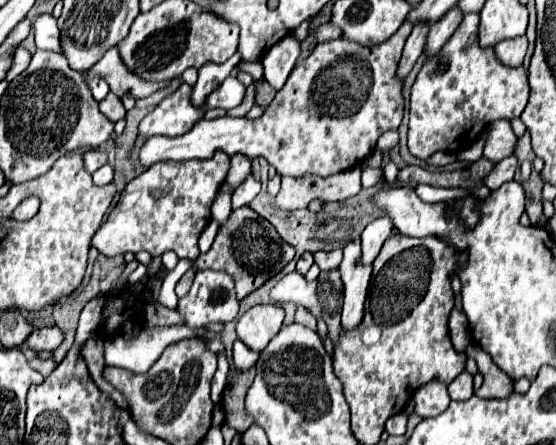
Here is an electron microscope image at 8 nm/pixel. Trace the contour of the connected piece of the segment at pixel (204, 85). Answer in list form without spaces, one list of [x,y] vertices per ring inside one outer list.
[[[237,51],[231,60],[227,60],[225,64],[205,64],[203,68],[199,68],[199,80],[193,88],[191,94],[191,102],[195,102],[195,106],[201,106],[203,100],[229,76],[229,72],[241,61],[241,55]]]

